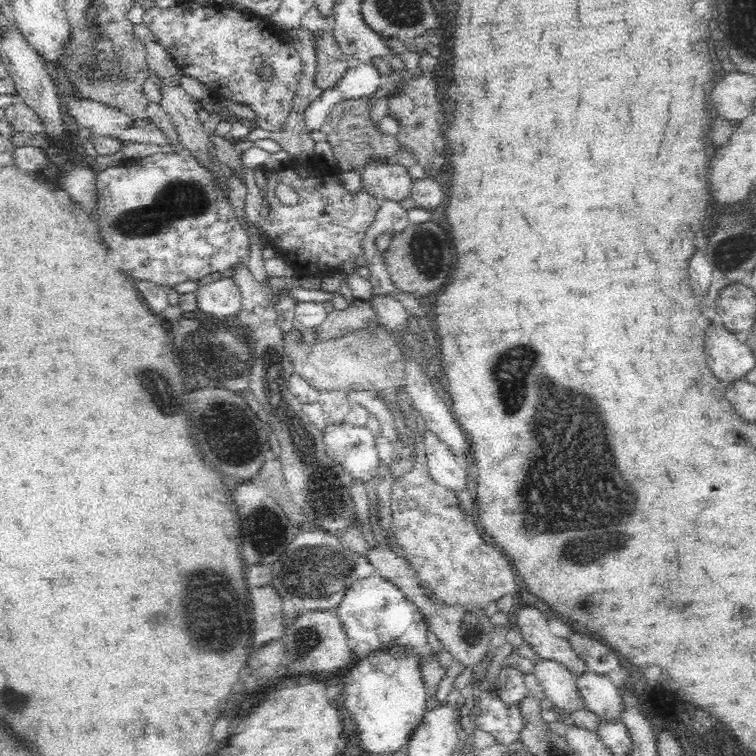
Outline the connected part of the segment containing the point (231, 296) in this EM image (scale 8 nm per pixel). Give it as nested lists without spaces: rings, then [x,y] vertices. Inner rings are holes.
[[[234,276],[220,277],[200,285],[196,290],[196,298],[198,308],[220,318],[238,315],[242,310],[242,291]]]

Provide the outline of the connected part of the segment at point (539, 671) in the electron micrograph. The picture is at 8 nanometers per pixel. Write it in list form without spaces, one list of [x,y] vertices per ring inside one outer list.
[[[537,656],[533,661],[533,673],[538,679],[538,685],[542,686],[546,697],[550,698],[553,705],[556,706],[556,709],[558,708],[560,712],[562,711],[567,714],[573,708],[583,706],[580,692],[576,687],[576,674],[568,669],[566,663]]]

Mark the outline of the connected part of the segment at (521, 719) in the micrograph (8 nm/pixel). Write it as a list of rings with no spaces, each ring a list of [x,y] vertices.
[[[482,690],[485,704],[475,721],[480,730],[494,738],[498,746],[510,746],[520,740],[526,728],[526,714],[520,707],[521,701],[502,699],[496,690]]]

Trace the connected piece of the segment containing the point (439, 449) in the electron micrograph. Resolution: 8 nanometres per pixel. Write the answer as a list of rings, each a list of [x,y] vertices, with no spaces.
[[[430,430],[424,434],[423,439],[419,439],[419,443],[423,445],[424,453],[427,456],[428,470],[433,480],[440,486],[451,490],[456,496],[468,494],[470,486],[468,486],[468,468],[465,464],[459,461],[450,452],[450,449]]]

